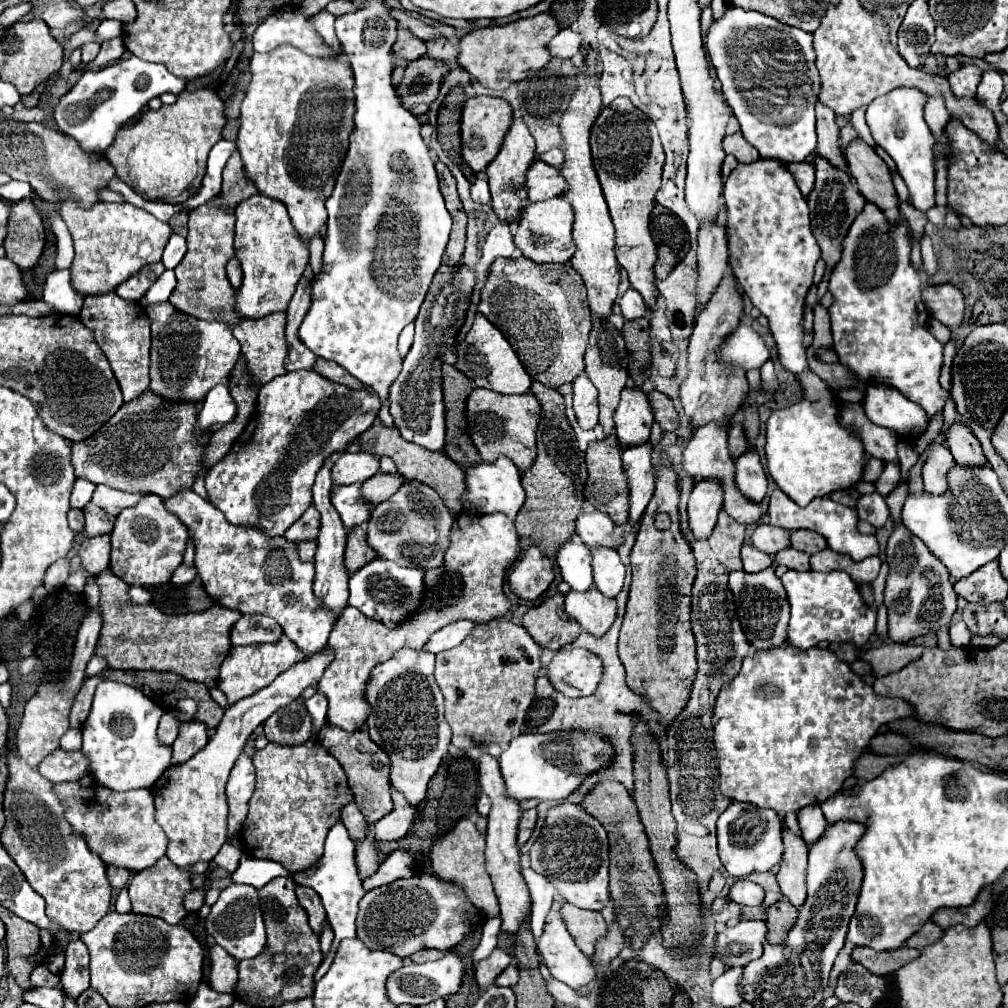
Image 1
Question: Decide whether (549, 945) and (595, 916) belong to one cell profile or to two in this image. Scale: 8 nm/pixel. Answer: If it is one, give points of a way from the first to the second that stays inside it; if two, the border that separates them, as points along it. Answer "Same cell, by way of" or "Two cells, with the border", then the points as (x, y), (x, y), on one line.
Two cells, with the border (560, 905), (564, 924), (567, 924), (568, 932), (574, 937), (577, 947), (587, 957), (592, 958)

